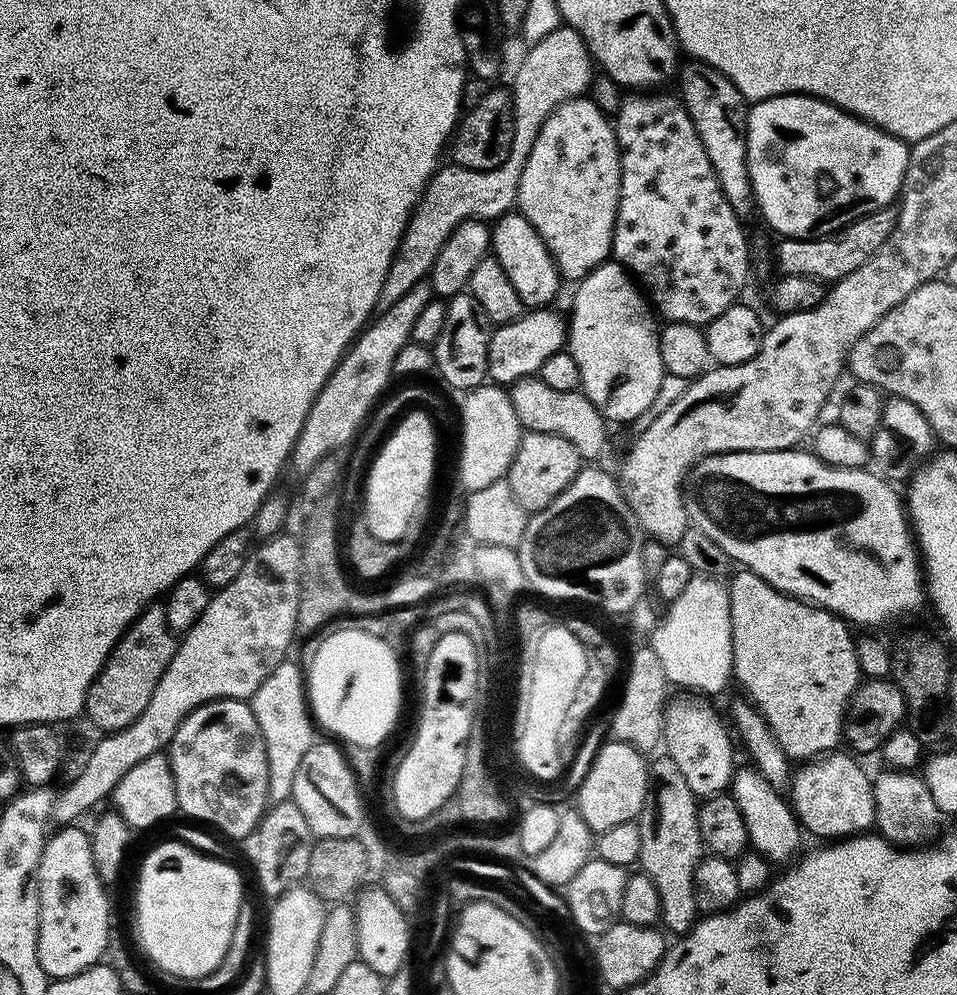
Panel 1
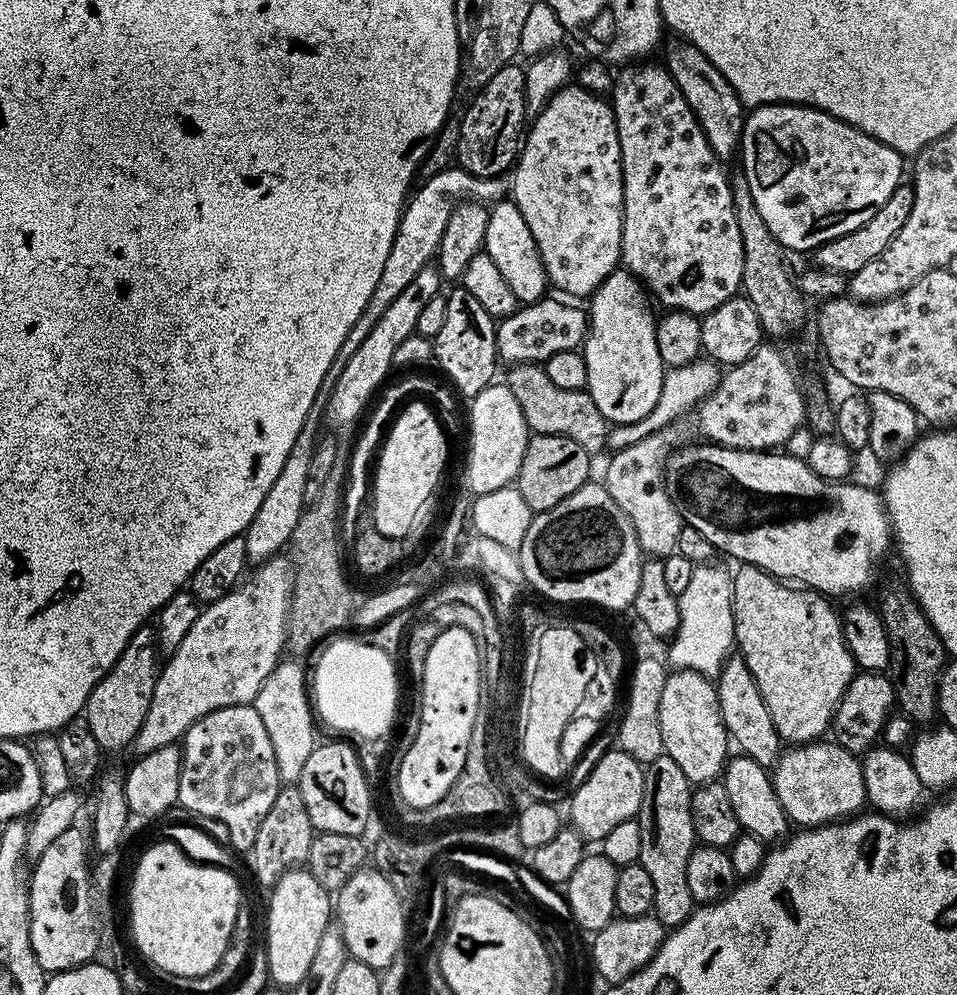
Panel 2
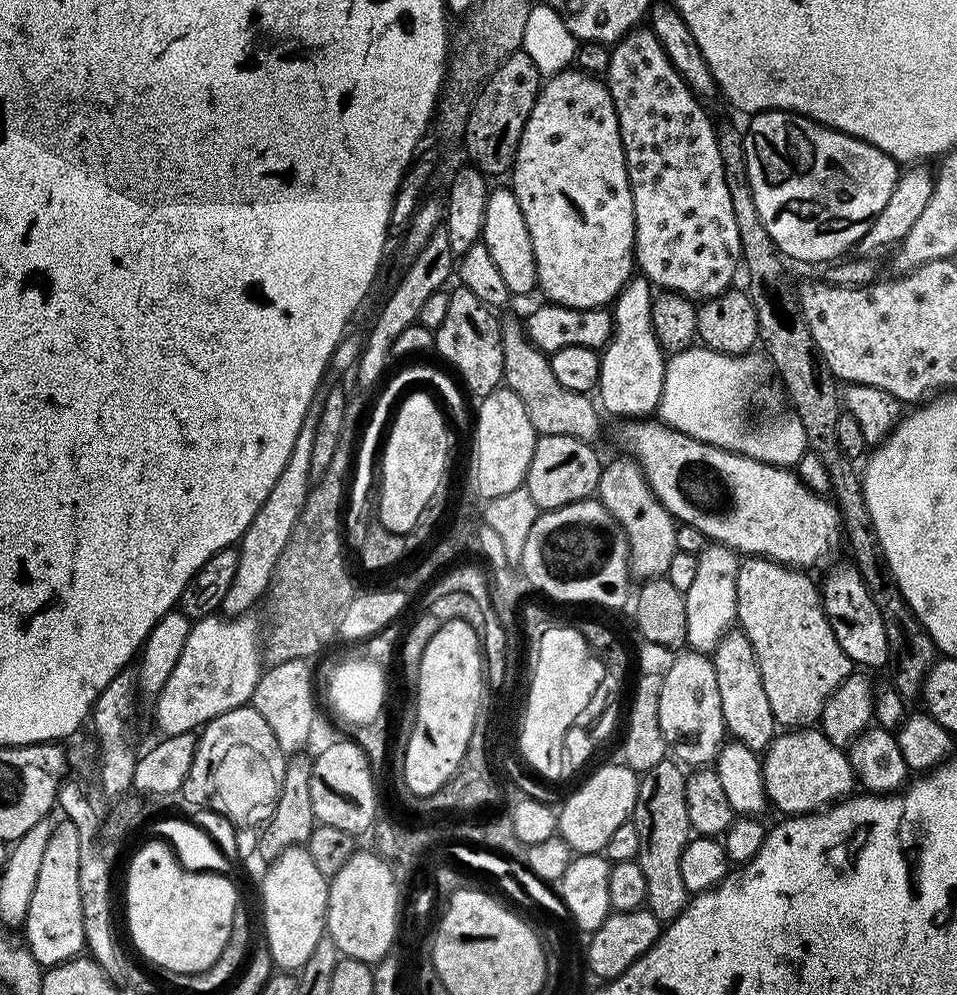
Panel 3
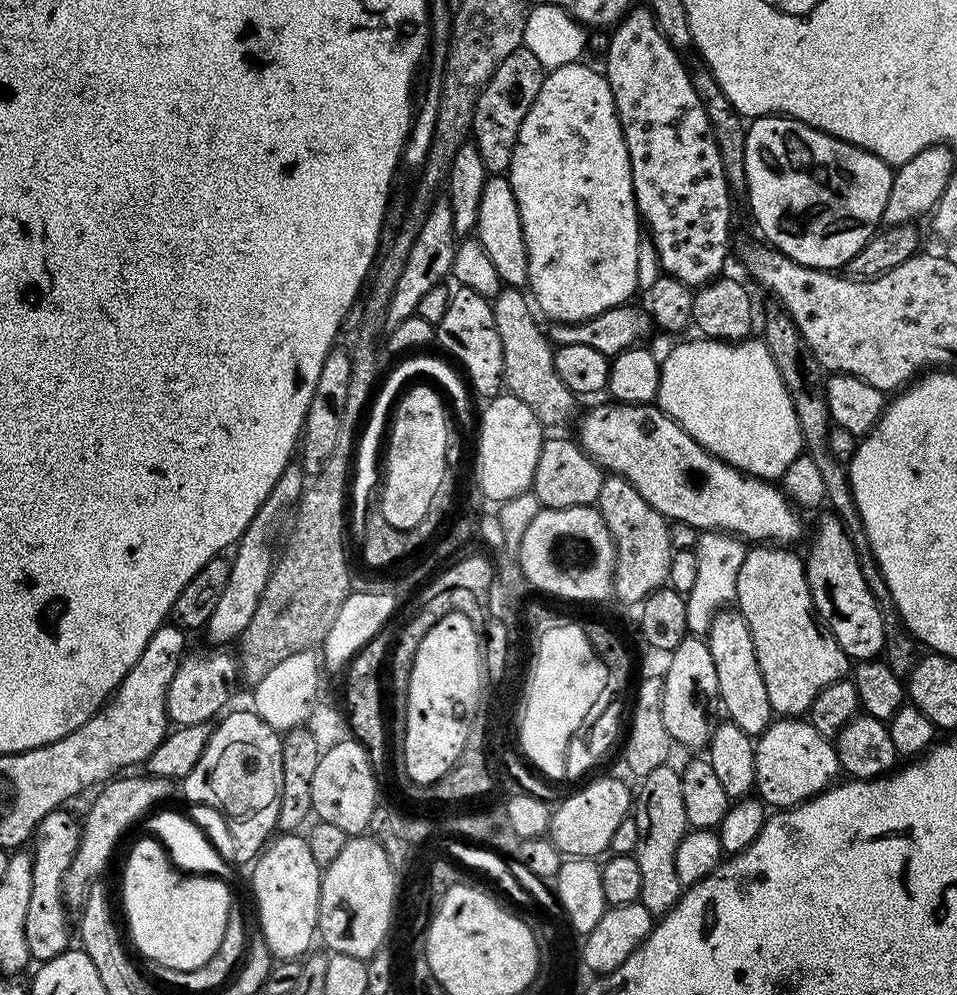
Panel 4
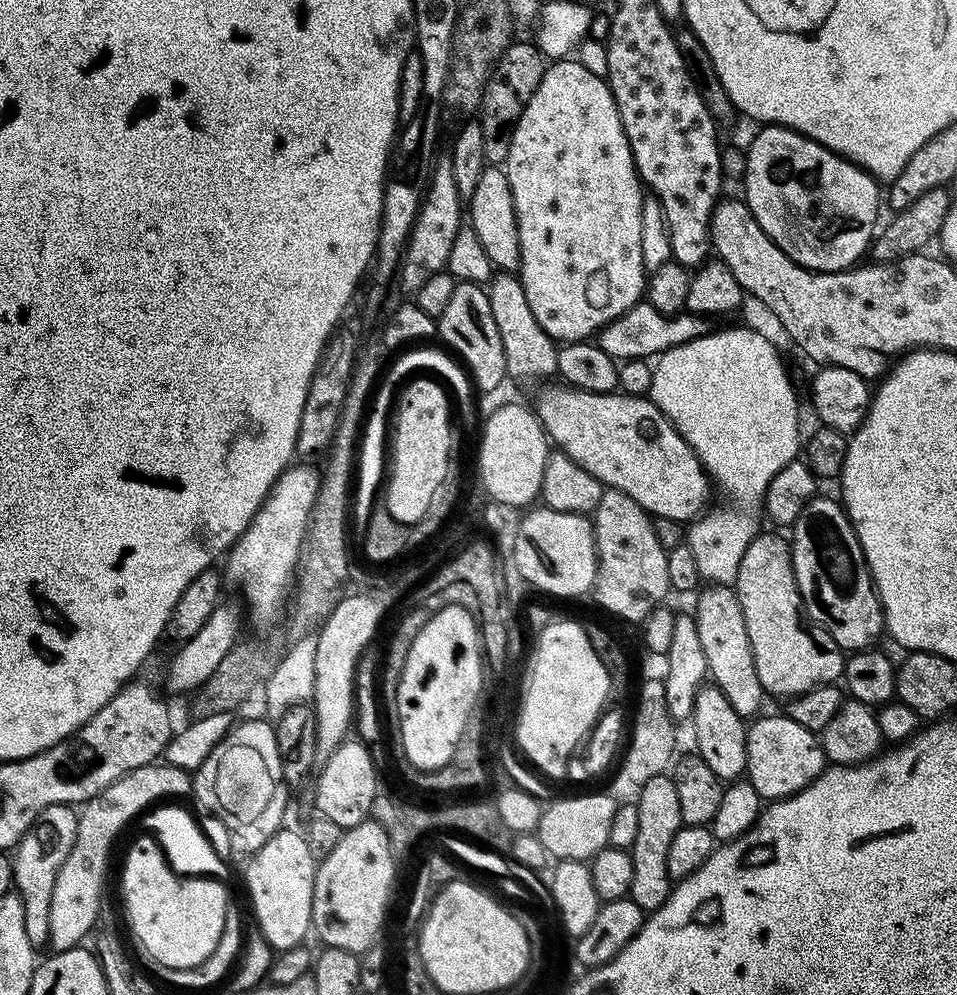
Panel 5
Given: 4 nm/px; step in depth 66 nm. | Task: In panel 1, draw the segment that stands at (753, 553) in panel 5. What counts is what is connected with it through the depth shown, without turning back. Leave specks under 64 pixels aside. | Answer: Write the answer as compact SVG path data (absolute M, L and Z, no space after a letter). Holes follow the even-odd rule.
M747 570L733 571L726 587L730 598L732 674L735 683L740 683L748 691L747 699L766 718L774 738L778 738L782 750L793 761L807 762L833 751L844 735L844 713L862 683L853 629L836 613L817 608L806 600L787 596L758 578L758 574Z

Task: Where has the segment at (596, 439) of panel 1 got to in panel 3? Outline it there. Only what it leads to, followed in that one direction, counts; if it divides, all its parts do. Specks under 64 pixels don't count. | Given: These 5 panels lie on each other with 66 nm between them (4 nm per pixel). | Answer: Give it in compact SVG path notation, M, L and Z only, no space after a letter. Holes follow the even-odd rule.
M505 319L500 325L500 333L502 334L502 362L504 363L503 383L514 394L518 394L518 402L526 406L530 426L534 426L536 433L541 436L566 434L570 438L595 441L595 436L600 432L601 413L593 397L582 392L566 390L566 386L558 382L554 370L550 370L549 353L536 348L531 343L525 335L525 325L520 320L507 321Z

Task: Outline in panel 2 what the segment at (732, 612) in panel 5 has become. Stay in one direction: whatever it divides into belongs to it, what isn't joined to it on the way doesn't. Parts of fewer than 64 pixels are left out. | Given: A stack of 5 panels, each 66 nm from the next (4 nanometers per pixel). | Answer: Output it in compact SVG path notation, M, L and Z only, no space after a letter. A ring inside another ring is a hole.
M738 654L729 655L720 667L719 676L714 680L718 702L721 704L722 722L741 753L763 768L771 769L780 758L782 741L776 733L774 722L770 718L770 710L766 710L766 702L762 702L762 694L758 694L758 682L754 682L754 674L750 674L750 666Z

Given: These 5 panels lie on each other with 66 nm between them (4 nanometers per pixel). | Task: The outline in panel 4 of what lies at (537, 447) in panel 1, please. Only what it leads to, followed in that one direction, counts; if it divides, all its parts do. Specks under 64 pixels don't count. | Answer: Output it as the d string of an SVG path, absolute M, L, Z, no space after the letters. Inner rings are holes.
M564 436L545 439L542 450L538 454L538 466L534 466L534 478L530 491L536 496L541 509L546 508L573 508L582 506L587 508L595 505L598 494L602 494L602 482L606 473L575 439L567 440Z

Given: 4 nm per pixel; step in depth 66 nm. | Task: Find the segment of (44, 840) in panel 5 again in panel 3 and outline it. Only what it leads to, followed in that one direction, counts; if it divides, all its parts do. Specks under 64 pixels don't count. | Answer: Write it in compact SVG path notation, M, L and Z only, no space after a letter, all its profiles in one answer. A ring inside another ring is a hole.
M67 818L61 819L61 824L57 823L55 827L53 827L52 833L50 834L50 842L46 842L46 854L42 854L42 866L38 869L38 883L34 885L34 898L30 898L30 910L26 914L26 918L22 925L24 936L28 939L28 941L26 941L26 947L28 951L31 952L37 964L44 970L55 968L57 964L64 964L67 960L77 959L77 957L85 951L82 894L80 893L80 887L78 886L78 858L82 858L82 846L78 842L78 826L74 826Z

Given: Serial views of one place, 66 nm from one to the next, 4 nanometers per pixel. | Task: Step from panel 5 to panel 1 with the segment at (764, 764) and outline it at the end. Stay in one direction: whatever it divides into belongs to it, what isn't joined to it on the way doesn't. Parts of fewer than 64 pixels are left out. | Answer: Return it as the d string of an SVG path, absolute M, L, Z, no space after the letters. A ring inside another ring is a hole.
M840 751L801 763L793 771L790 789L790 803L801 829L807 835L809 832L812 836L825 836L823 839L828 842L867 833L876 822L873 777L870 772L868 776L855 755Z

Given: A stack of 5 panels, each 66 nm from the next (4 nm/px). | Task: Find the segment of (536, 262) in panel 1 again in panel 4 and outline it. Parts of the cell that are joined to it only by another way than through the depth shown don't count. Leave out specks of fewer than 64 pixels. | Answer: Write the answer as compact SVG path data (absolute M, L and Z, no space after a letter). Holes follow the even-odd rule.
M489 175L486 186L482 186L482 200L478 202L478 222L474 235L477 240L482 242L486 254L494 261L494 270L498 270L501 285L523 289L528 282L528 251L522 234L522 218L518 214L518 202L514 198L514 190L510 186L507 175Z

